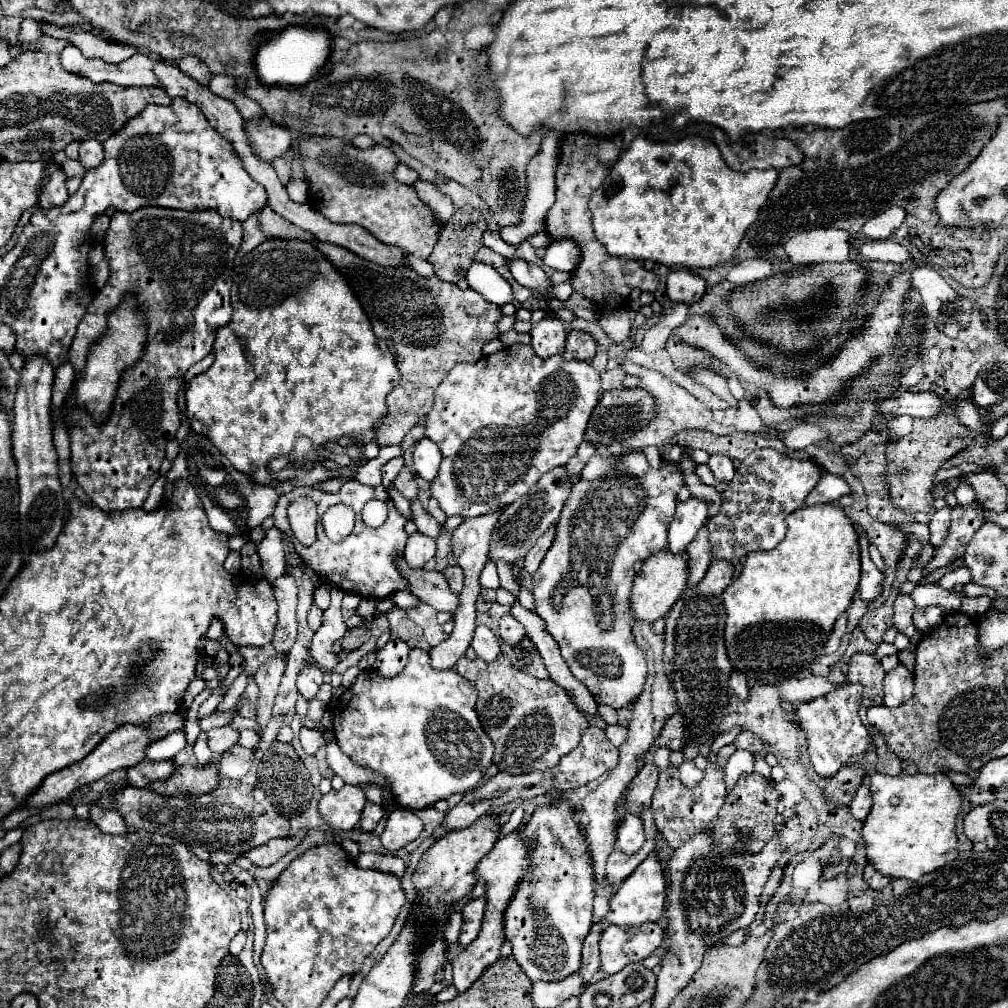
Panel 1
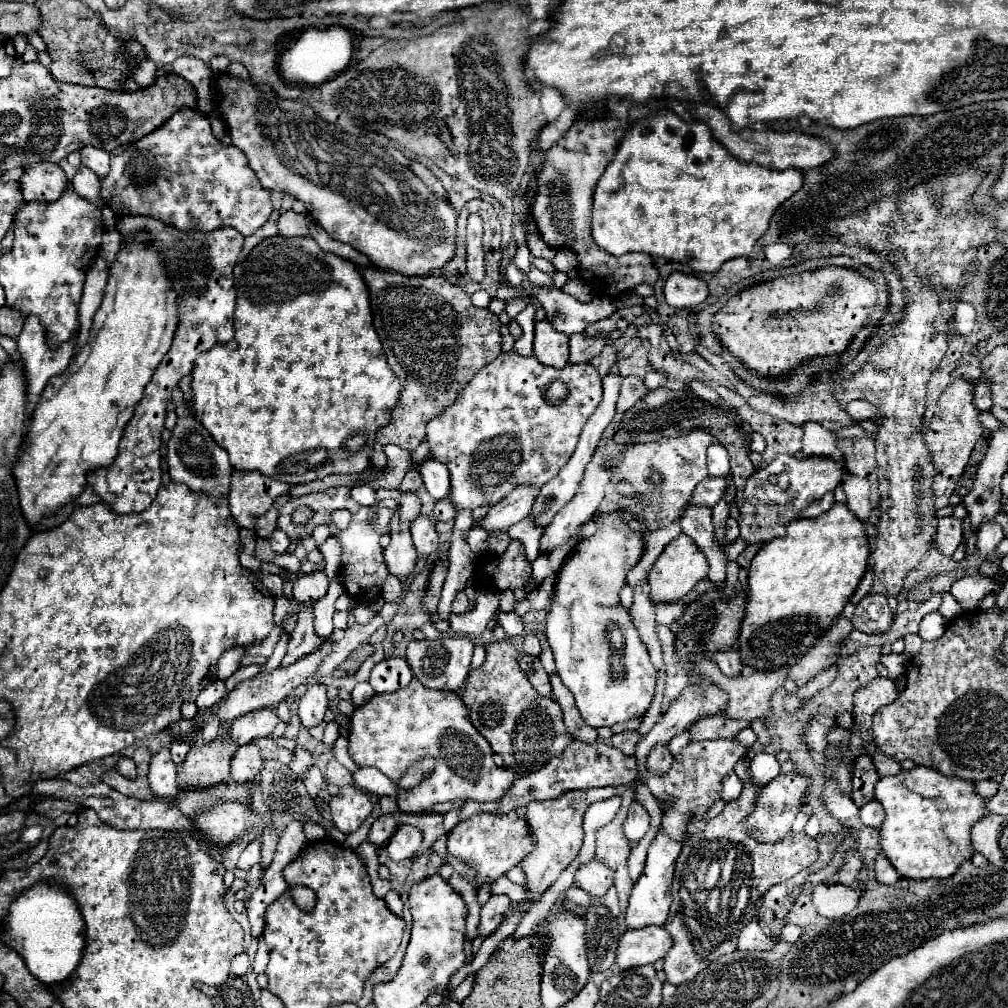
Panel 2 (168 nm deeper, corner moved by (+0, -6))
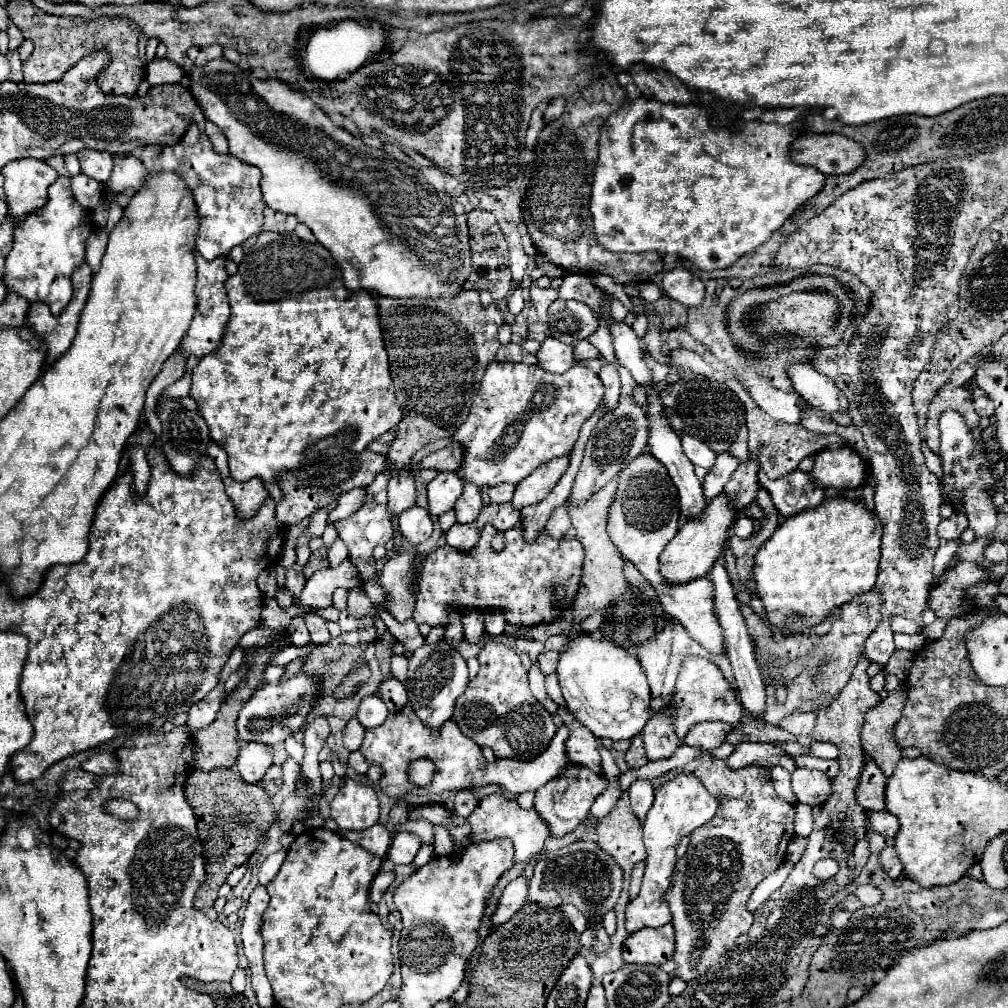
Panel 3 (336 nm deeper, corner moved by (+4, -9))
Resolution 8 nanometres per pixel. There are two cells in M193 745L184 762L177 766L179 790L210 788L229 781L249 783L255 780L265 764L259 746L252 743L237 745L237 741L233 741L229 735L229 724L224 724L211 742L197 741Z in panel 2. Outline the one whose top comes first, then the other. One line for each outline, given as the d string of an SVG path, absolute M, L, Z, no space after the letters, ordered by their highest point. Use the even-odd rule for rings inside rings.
M224 724L211 742L197 741L193 745L184 762L177 766L179 790L210 788L231 781L231 761L239 745L229 735L229 724Z
M256 744L239 745L231 761L231 781L249 783L262 771L265 759Z

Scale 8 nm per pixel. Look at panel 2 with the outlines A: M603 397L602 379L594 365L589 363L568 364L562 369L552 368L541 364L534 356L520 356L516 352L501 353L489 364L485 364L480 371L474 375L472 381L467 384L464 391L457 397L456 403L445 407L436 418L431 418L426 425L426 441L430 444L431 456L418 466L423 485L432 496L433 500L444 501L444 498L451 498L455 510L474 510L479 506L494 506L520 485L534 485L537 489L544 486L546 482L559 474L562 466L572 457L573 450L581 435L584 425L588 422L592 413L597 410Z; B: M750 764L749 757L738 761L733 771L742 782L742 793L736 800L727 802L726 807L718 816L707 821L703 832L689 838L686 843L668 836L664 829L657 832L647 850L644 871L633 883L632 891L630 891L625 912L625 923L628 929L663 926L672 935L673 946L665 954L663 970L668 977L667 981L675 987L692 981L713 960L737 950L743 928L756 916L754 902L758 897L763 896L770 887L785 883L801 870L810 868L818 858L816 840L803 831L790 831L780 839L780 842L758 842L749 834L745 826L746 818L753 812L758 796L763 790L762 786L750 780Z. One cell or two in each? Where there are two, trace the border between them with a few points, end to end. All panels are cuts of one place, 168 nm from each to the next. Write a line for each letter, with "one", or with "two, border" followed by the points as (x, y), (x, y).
A: two, border (430, 456), (440, 461), (448, 470), (450, 478), (449, 497)
B: two, border (683, 843), (675, 860), (670, 887), (669, 910), (663, 925)

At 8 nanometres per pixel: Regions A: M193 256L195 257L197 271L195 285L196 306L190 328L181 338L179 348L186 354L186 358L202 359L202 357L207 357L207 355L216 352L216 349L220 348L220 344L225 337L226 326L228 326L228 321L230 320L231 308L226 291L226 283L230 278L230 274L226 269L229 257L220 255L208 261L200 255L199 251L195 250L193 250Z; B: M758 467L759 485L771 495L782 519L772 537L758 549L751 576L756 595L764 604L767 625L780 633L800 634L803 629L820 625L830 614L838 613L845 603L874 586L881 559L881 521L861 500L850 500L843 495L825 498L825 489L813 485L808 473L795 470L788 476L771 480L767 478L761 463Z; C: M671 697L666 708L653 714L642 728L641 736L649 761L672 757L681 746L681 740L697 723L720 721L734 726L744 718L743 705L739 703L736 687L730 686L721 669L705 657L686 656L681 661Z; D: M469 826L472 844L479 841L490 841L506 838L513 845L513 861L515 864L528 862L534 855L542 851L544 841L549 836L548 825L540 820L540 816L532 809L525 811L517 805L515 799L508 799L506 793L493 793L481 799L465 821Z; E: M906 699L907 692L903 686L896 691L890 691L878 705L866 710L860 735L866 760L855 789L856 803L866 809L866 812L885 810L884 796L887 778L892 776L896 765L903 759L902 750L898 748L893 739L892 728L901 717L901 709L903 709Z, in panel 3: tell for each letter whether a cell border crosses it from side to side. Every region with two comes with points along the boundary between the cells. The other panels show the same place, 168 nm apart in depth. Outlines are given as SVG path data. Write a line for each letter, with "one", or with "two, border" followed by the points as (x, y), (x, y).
A: one
B: two, border (825, 498), (816, 508), (806, 508), (789, 517), (782, 518)
C: two, border (666, 707), (672, 727), (680, 740)
D: one
E: two, border (866, 759), (869, 758), (887, 777)

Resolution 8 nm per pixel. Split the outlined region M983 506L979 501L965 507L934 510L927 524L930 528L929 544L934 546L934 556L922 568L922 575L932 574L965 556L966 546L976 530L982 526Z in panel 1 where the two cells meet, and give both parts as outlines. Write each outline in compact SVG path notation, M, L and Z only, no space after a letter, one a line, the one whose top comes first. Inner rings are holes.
M979 501L972 502L965 507L951 508L950 529L942 544L934 547L934 556L928 564L922 568L922 575L932 574L938 568L944 568L952 562L965 556L966 546L972 539L976 530L982 526L983 506Z
M946 507L940 510L934 510L931 516L931 520L927 524L930 528L929 544L939 547L939 544L943 543L944 537L947 536L950 529L951 508Z

